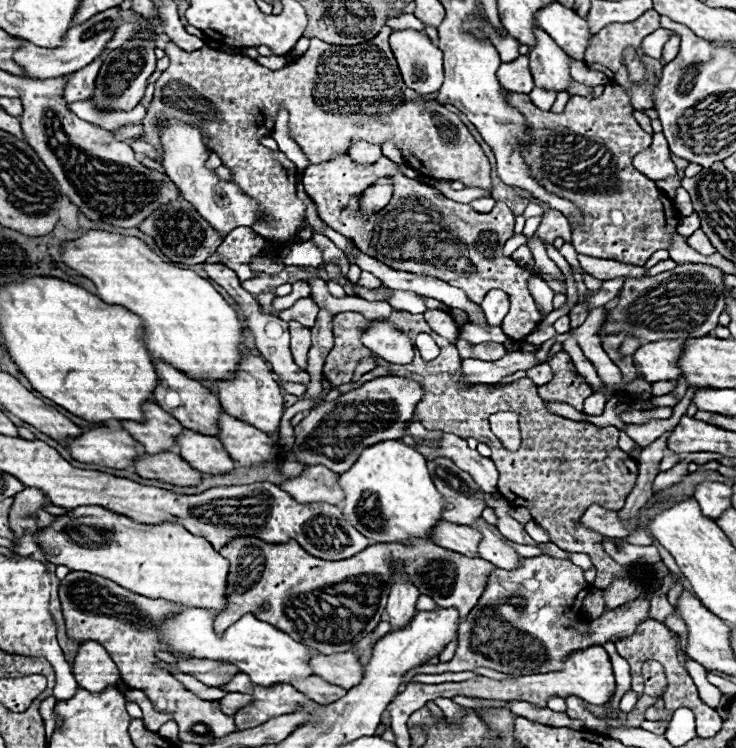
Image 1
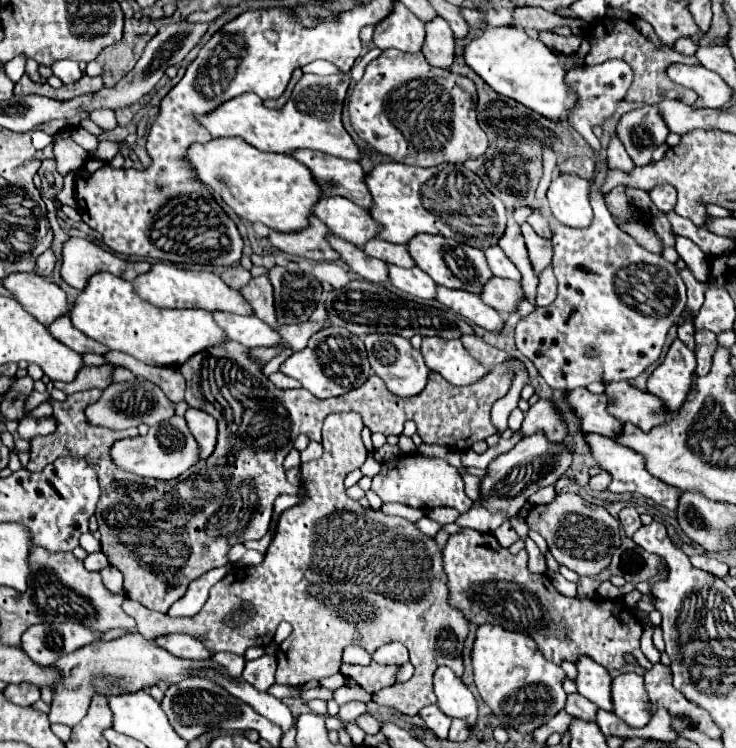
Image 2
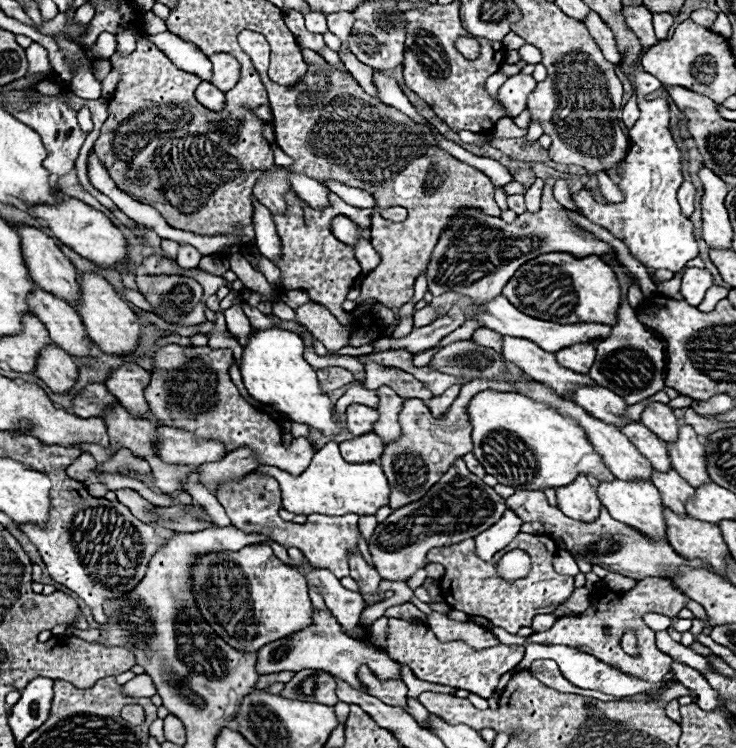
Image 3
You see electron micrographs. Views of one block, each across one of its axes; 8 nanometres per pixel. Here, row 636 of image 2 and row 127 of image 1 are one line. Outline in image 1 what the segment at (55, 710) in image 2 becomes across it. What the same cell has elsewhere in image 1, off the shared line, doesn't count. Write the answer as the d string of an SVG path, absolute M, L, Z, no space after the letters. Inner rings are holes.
M126 124L126 126L118 128L118 130L114 130L112 134L114 134L114 138L116 138L118 142L142 140L142 136L144 136L144 126L142 126L142 124Z

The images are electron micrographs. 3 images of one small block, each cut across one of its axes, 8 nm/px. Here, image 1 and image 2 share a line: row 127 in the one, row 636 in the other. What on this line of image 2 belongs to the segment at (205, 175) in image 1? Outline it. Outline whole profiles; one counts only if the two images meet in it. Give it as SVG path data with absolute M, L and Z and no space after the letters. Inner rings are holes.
M166 634L156 638L154 642L160 644L160 648L164 648L166 652L172 652L172 656L186 660L206 660L212 656L212 652L208 652L202 642L190 634Z

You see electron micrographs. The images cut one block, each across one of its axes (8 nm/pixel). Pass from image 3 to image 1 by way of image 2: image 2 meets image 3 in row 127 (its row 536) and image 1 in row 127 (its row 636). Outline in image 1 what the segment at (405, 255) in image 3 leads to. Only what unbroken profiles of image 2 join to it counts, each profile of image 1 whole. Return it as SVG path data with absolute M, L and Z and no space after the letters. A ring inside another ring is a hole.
M384 26L374 40L352 48L332 46L318 38L312 38L310 48L304 56L276 72L260 66L256 60L248 56L226 54L210 46L204 46L202 50L196 52L184 52L178 46L168 44L166 54L170 58L170 68L166 68L162 76L156 80L154 100L144 118L144 140L150 142L162 154L156 118L180 118L184 122L192 122L192 126L196 126L204 134L206 146L218 156L222 156L224 166L234 170L232 182L238 182L238 186L250 198L256 198L258 206L262 206L262 210L274 220L272 224L258 222L252 226L252 230L256 230L260 236L272 238L282 244L296 236L296 228L304 220L306 204L296 195L295 164L282 152L264 148L258 142L262 136L270 136L270 132L274 130L274 120L280 106L290 112L290 138L302 148L310 162L324 162L332 156L344 154L356 140L382 144L386 142L386 138L390 138L398 144L406 162L420 174L436 180L460 180L468 188L484 188L492 192L490 162L482 152L480 144L474 140L474 136L468 132L468 128L460 122L456 114L448 112L444 106L438 106L438 102L434 100L426 102L420 100L420 96L414 90L406 88L388 42L390 34L392 28Z

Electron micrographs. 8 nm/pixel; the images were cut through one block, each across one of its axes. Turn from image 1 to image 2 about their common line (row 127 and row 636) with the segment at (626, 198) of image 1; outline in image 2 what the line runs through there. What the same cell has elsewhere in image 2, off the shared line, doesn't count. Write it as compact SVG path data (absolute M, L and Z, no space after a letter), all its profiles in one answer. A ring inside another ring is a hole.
M462 528L448 538L442 558L450 604L464 612L468 622L476 626L500 624L506 630L532 636L536 646L540 646L542 656L554 664L560 664L562 660L576 662L578 656L590 656L606 670L614 670L622 668L624 654L630 652L642 668L652 668L652 662L640 649L642 624L632 608L626 608L622 602L578 600L556 592L546 574L528 572L526 550L512 554L498 544L494 534Z

